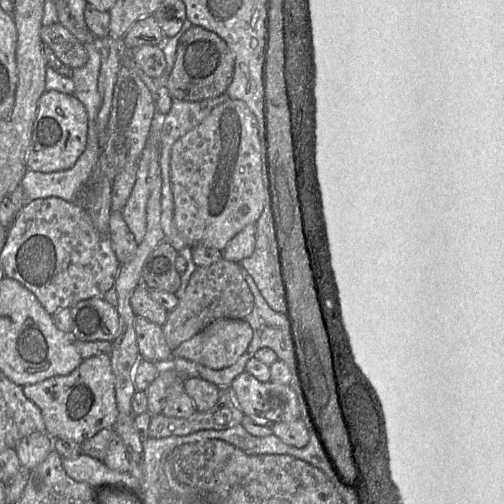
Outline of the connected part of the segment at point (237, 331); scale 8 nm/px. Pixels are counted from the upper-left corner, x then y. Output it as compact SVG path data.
M220 319L181 343L173 351L173 357L196 362L213 370L225 369L232 366L242 356L248 348L252 337L252 328L245 319Z

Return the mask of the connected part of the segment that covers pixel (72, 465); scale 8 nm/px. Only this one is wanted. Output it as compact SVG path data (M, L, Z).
M85 454L76 459L62 459L66 474L77 482L94 485L103 481L122 481L140 491L139 482L129 472L118 472L109 469L102 461Z

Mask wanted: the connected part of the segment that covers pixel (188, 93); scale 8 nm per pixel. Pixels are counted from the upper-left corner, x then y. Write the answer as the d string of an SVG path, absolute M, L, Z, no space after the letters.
M192 26L178 42L176 59L167 87L173 99L201 101L226 93L235 69L235 55L216 33L200 26Z

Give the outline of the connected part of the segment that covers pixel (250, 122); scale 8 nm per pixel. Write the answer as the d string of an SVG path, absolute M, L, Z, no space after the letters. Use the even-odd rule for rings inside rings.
M228 99L213 108L195 128L178 139L171 149L170 180L174 200L174 225L186 244L222 251L245 226L256 223L264 209L262 146L257 121L247 104Z

